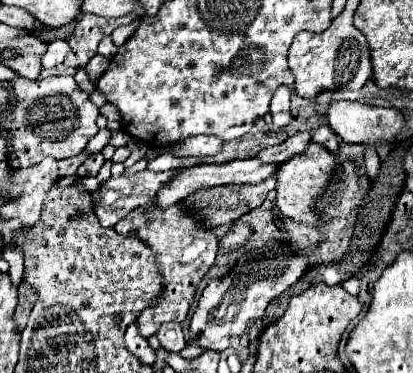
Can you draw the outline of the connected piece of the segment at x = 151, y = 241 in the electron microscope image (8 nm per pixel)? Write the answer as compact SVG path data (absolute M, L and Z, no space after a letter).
M156 200L150 202L150 206L140 206L138 210L130 212L126 218L122 218L114 230L124 236L134 236L142 240L156 256L156 260L162 266L162 294L158 298L158 304L144 308L144 312L136 318L136 328L138 332L148 338L156 334L158 326L162 322L182 322L184 316L190 310L190 304L194 300L194 290L200 282L200 278L210 270L214 264L216 252L218 252L218 238L212 230L202 228L196 220L186 216L178 206L170 206L168 210L156 210L154 208Z

